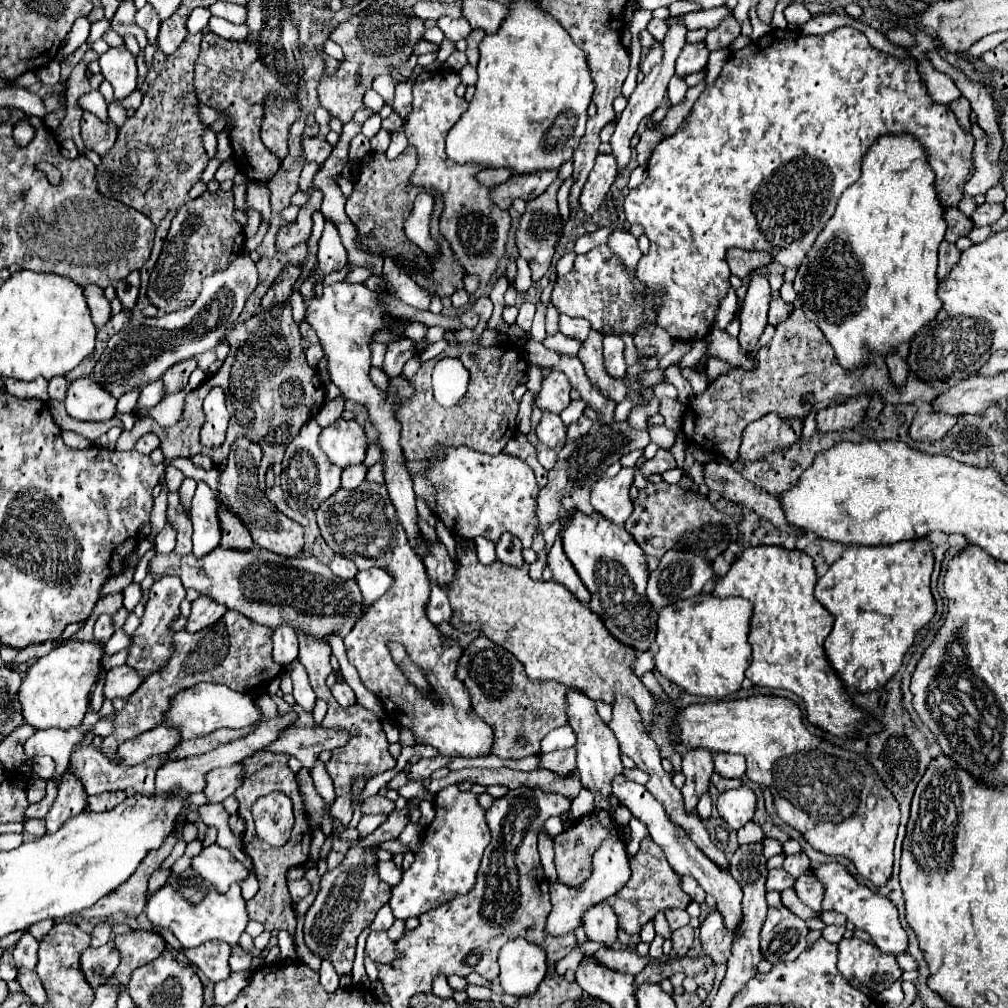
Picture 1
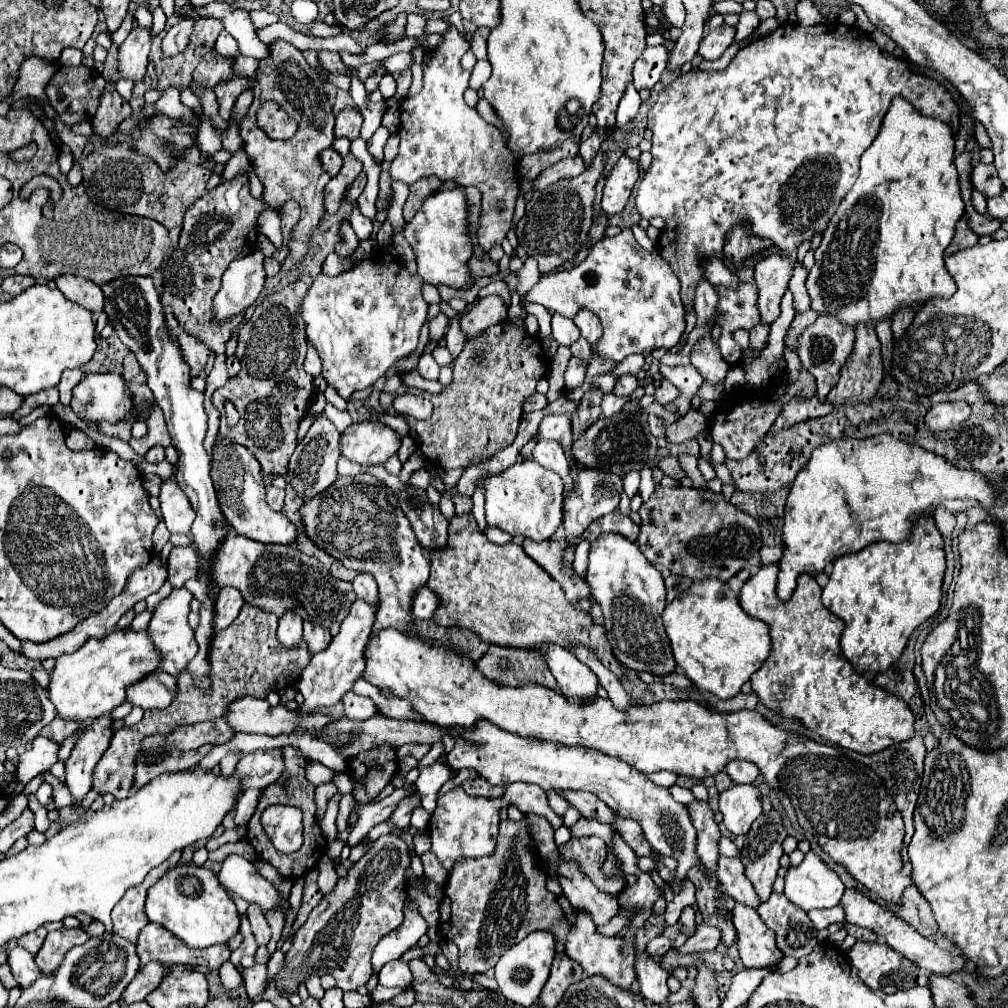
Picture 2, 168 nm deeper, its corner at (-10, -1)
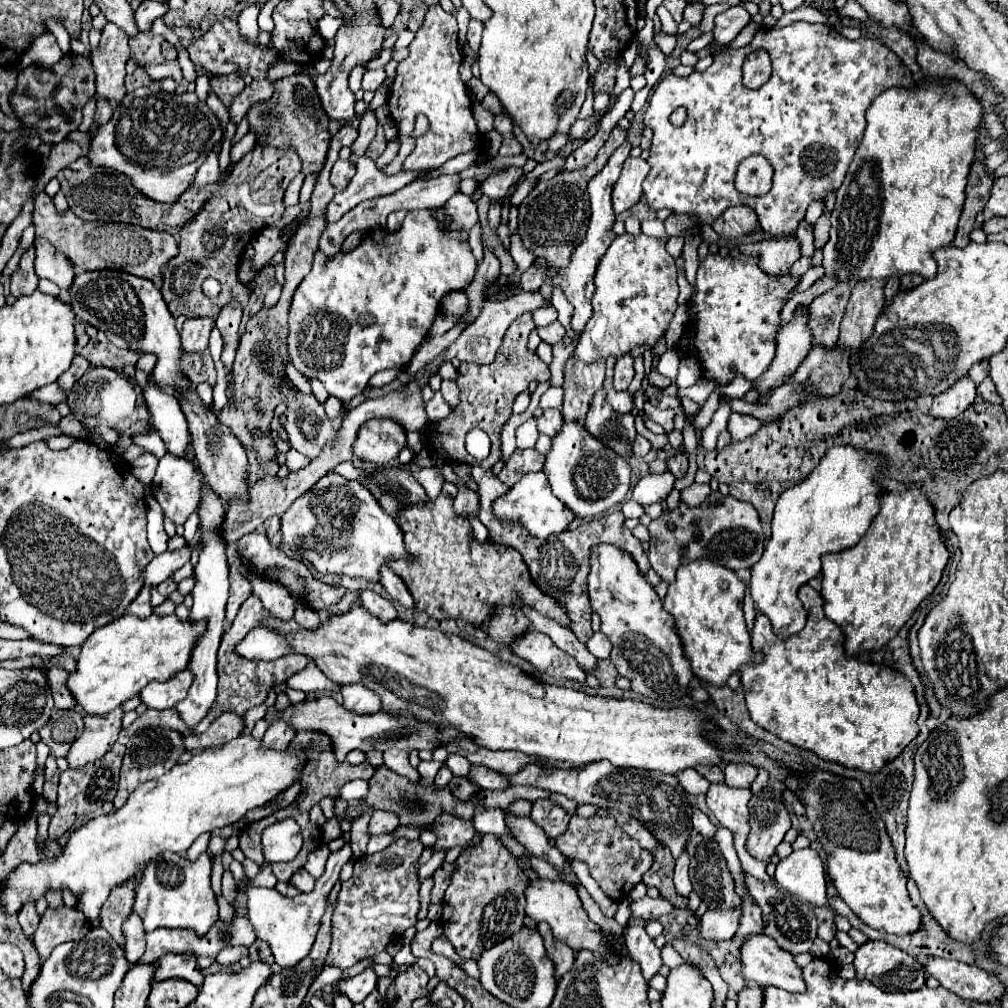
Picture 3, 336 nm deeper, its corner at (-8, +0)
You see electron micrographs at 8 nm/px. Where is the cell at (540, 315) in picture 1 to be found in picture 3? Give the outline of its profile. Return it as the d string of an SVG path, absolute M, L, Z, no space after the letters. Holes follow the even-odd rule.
M544 410L544 414L538 418L538 432L546 434L546 436L556 436L562 428L564 420L560 410Z

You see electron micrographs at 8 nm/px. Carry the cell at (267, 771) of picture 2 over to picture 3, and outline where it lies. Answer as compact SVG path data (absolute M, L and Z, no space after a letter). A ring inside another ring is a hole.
M274 722L268 726L264 738L262 738L262 748L266 750L286 750L290 740L294 738L292 728L286 722Z

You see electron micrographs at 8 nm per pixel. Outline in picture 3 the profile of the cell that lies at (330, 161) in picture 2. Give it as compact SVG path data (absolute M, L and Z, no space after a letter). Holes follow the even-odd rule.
M338 160L338 162L332 166L330 182L332 182L332 186L336 188L336 192L340 192L340 190L350 182L352 176L354 176L354 164L352 164L350 160Z

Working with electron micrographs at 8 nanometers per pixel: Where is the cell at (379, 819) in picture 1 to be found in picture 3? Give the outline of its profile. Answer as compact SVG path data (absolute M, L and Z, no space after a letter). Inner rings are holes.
M302 868L302 870L298 870L298 872L290 878L290 884L292 884L294 888L298 888L300 892L308 892L308 890L312 890L312 886L316 884L316 878L310 876L310 874Z

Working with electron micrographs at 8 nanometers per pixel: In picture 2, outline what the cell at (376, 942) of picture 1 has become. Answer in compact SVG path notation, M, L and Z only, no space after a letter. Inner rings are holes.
M392 961L388 965L382 967L382 971L378 973L378 983L384 987L400 987L406 989L412 985L412 973L408 963L404 961Z

